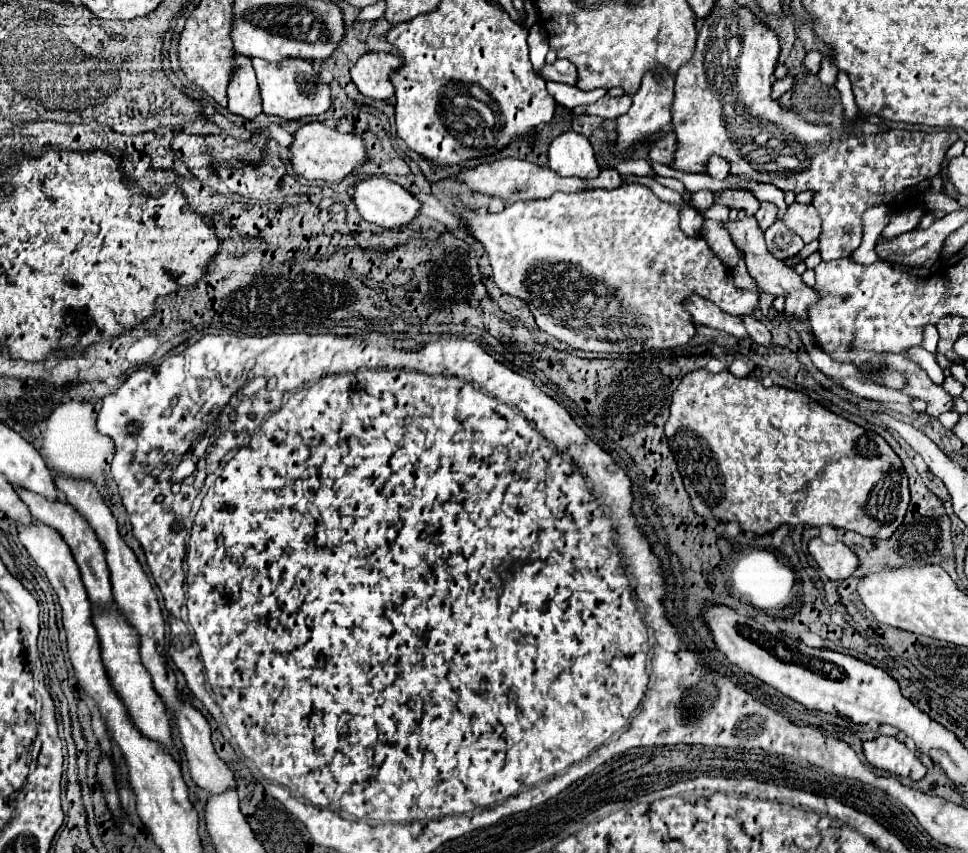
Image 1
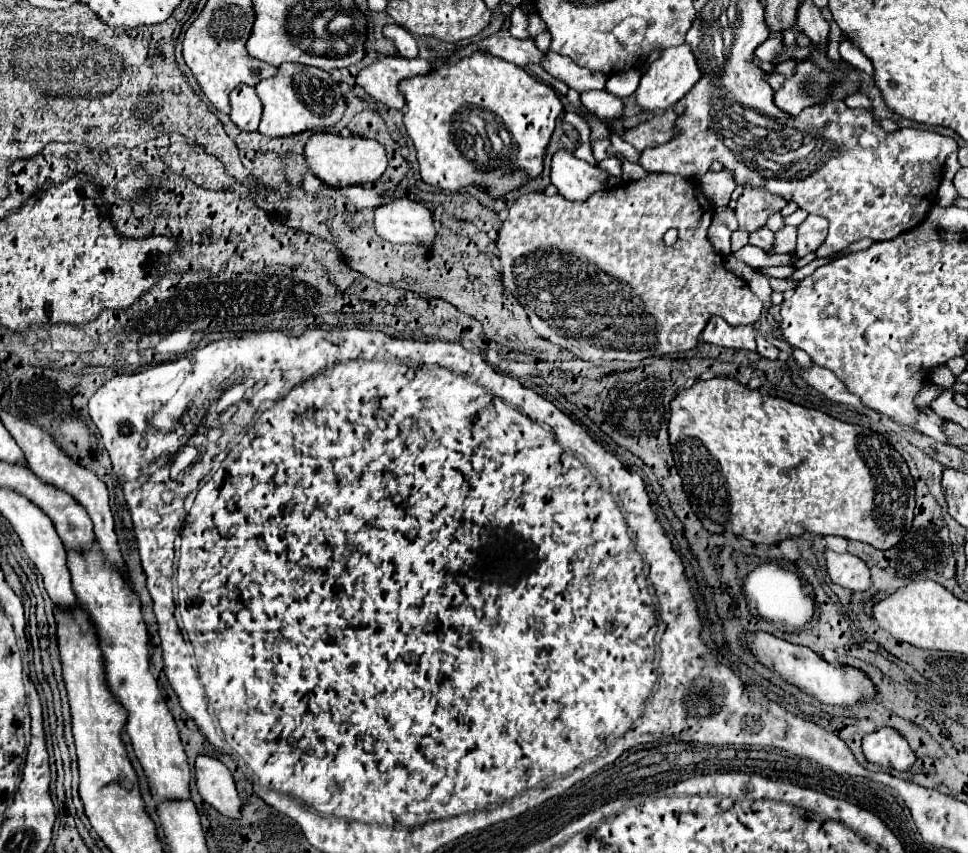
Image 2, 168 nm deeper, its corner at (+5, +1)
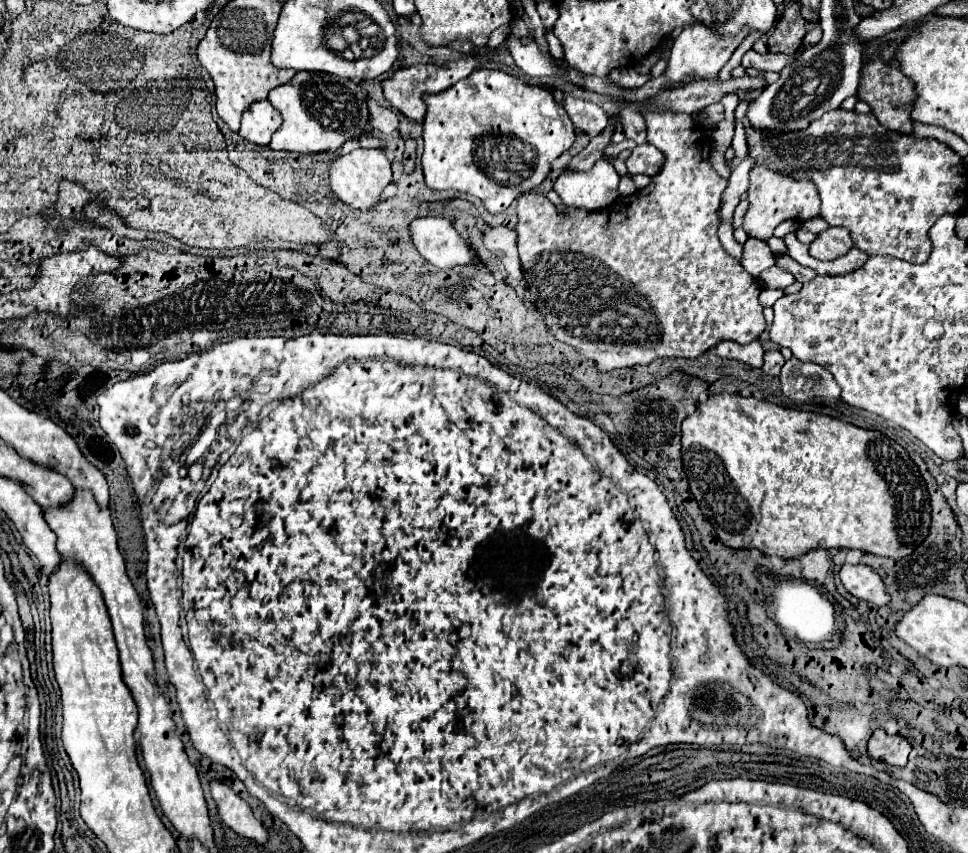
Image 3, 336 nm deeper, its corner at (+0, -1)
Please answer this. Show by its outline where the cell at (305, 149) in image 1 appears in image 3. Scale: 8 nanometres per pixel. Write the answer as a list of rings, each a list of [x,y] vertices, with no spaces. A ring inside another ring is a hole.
[[[358,148],[358,150],[350,152],[348,156],[338,156],[332,162],[332,170],[330,170],[332,192],[344,204],[348,204],[348,206],[352,206],[356,210],[370,212],[380,202],[380,194],[390,182],[392,182],[392,164],[388,160],[388,156],[384,154],[384,150]]]

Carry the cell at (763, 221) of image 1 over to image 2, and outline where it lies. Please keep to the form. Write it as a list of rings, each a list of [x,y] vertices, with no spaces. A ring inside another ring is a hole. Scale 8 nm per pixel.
[[[761,226],[761,228],[757,228],[757,232],[749,234],[749,242],[759,246],[759,248],[763,248],[765,252],[771,246],[771,238],[773,238],[773,232],[767,226]]]

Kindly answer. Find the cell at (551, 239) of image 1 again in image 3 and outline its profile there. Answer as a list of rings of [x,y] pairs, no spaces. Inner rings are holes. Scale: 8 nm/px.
[[[512,32],[508,34],[506,48],[514,58],[514,64],[528,76],[568,78],[570,84],[592,90],[596,94],[624,98],[626,102],[640,104],[640,114],[646,120],[648,142],[666,156],[662,170],[646,188],[632,196],[618,198],[610,208],[600,212],[568,208],[570,214],[560,216],[546,196],[524,194],[518,198],[520,220],[516,232],[522,270],[528,282],[528,292],[534,298],[534,306],[546,320],[548,330],[586,358],[592,358],[604,372],[624,366],[650,364],[652,360],[666,356],[696,358],[724,340],[738,344],[750,344],[756,340],[766,330],[762,304],[758,302],[760,284],[754,276],[744,272],[734,256],[724,250],[716,234],[720,224],[718,210],[728,180],[718,176],[710,166],[712,136],[694,120],[692,114],[654,108],[654,96],[670,88],[668,78],[650,78],[642,88],[622,88],[610,78],[584,76],[566,62],[546,58],[536,42],[524,40]]]

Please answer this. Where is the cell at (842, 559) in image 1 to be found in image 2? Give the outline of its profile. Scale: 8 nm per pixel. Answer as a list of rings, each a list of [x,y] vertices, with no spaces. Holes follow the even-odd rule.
[[[825,550],[825,566],[829,578],[849,590],[867,590],[871,586],[869,570],[861,558],[845,552],[837,554],[833,550]]]

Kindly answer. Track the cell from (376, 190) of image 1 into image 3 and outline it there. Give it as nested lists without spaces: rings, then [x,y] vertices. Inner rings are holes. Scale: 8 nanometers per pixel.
[[[418,218],[410,226],[418,252],[436,268],[476,266],[478,256],[446,218]]]

